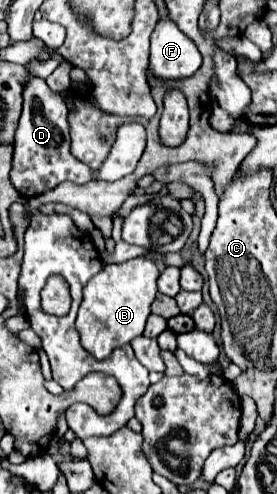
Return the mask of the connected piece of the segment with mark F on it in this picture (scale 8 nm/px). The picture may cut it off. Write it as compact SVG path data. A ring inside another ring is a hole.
M161 19L151 35L149 71L159 81L191 77L201 67L197 45L171 19Z

